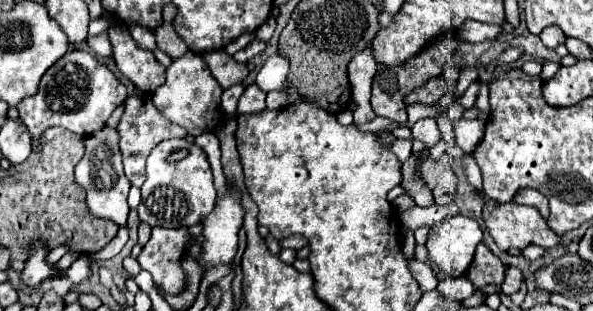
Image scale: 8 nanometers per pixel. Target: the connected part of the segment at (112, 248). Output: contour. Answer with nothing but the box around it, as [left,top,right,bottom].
[88,227,128,261]

